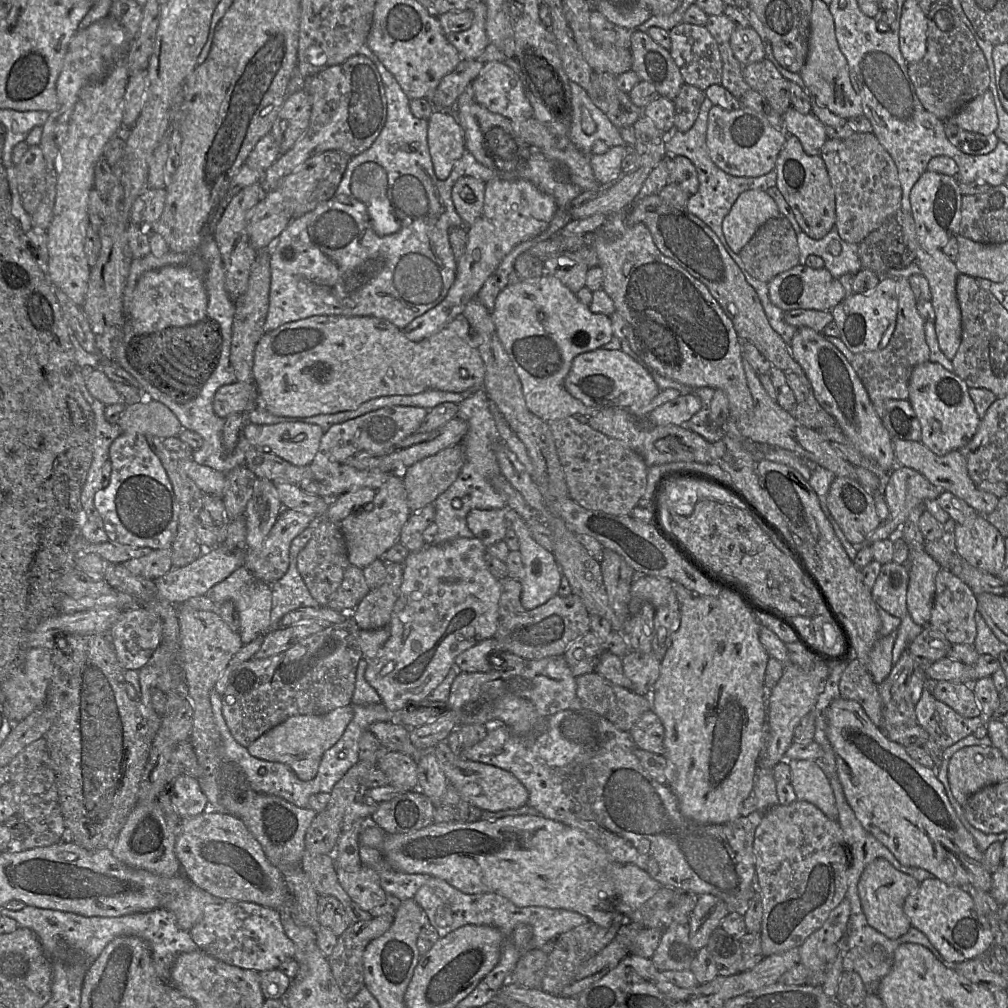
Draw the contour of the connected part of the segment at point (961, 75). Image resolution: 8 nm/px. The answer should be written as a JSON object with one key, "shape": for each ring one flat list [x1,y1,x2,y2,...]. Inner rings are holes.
{"shape":[[937,2,926,19,927,51,919,62,908,63,908,74,923,107,937,118,947,120,989,89,989,69,975,36,951,5]]}

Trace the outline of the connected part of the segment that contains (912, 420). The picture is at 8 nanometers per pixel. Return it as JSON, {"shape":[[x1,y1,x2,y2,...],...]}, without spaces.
{"shape":[[908,399,886,401,882,422,892,437,921,442,921,424]]}

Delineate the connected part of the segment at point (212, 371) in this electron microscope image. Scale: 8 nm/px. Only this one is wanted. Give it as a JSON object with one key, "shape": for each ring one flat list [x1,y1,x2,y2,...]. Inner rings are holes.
{"shape":[[206,318,190,326,168,327,134,336,126,346,126,357,130,365,124,370,144,387,141,392,145,397,155,394,160,397,158,399,165,399,162,401,175,411,183,430,196,432,202,437,203,444,192,452,192,460,227,474,233,468,245,465,245,454,251,446,241,430,237,445,231,453,227,453,223,447,225,419,214,413,213,399,220,387,235,382,236,378,230,362,231,351,221,351,221,348,220,325]]}

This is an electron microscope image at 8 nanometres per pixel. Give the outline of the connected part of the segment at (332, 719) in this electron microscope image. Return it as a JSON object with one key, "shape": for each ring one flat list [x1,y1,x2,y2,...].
{"shape":[[351,705,336,708,322,715,292,716,262,734,247,750,255,758,286,764,299,779,309,781,317,775,323,754,339,741,352,719]]}

